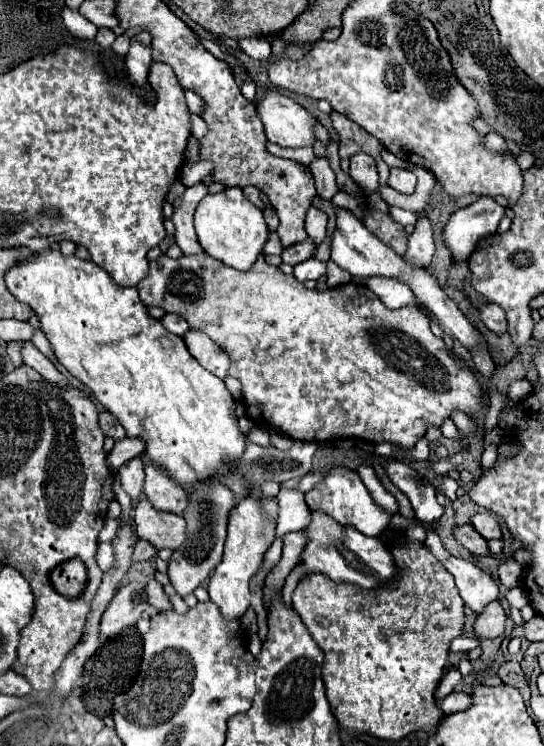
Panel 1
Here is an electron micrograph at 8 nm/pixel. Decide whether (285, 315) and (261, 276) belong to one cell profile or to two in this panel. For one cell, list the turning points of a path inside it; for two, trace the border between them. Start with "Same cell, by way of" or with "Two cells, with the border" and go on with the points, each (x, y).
Same cell, by way of (271, 295)

